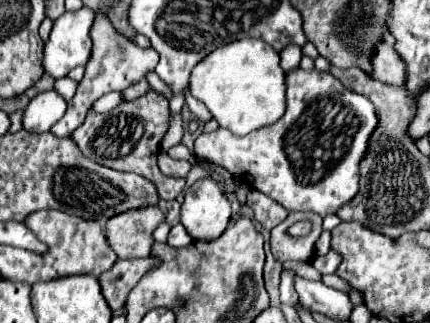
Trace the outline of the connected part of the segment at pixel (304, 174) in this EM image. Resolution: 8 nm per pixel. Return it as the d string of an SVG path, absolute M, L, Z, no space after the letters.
M295 68L285 74L287 86L287 110L277 124L259 128L249 136L233 136L233 132L225 128L217 128L215 132L201 134L195 140L195 156L205 158L221 168L225 168L233 178L249 182L255 190L277 200L285 210L305 210L317 212L319 216L335 214L343 204L347 204L359 192L359 164L365 158L369 148L369 136L373 128L377 128L377 110L373 102L365 96L345 88L341 80L337 80L331 72L319 72Z

